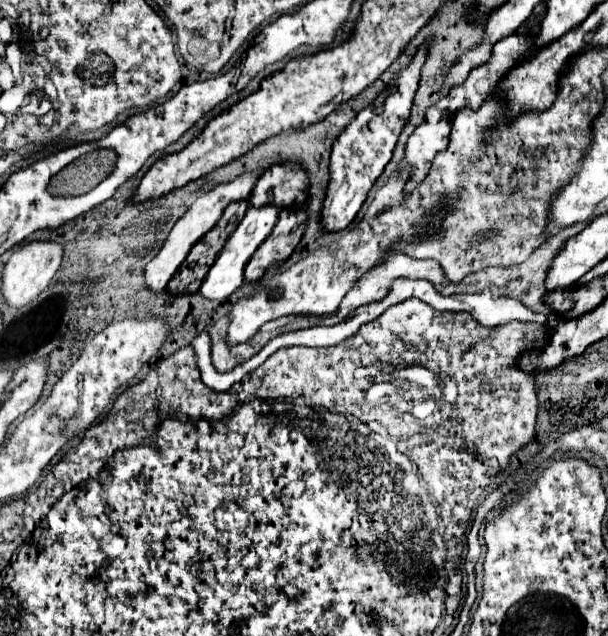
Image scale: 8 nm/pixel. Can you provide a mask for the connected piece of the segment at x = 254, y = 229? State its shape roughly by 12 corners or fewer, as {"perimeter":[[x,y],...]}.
{"perimeter":[[248,209],[202,281],[200,295],[228,299],[272,233],[280,209]]}

